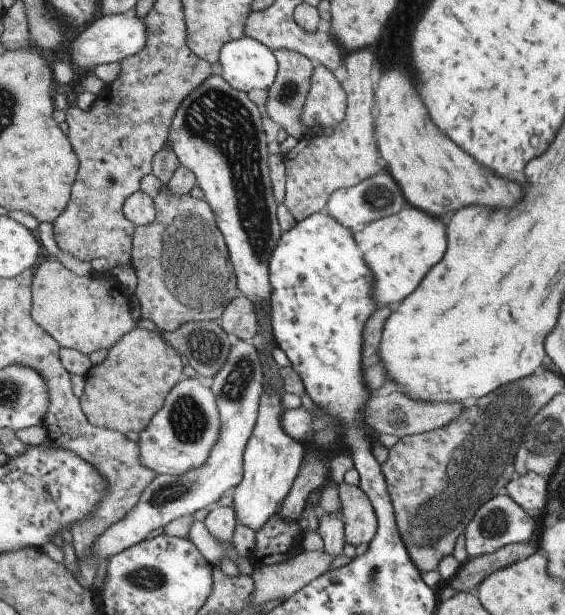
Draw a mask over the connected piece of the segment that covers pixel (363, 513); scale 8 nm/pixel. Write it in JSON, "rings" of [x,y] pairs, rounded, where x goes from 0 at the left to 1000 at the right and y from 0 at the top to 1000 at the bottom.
{"rings":[[[611,780],[600,792],[605,839],[616,883],[628,888],[655,885],[665,872],[671,849],[655,808],[637,789],[616,787]]]}

